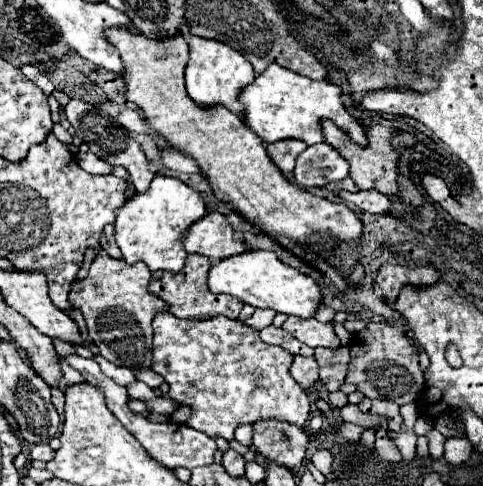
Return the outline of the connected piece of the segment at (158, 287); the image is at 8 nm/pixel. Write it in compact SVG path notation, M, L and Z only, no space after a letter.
M197 253L187 255L185 259L185 267L177 273L169 273L169 271L155 271L151 275L149 281L149 291L163 299L169 305L169 311L175 317L185 317L185 319L207 319L207 317L215 317L215 315L225 315L229 319L237 319L237 315L241 313L243 303L237 297L231 295L215 295L207 289L207 269L211 267L209 259Z

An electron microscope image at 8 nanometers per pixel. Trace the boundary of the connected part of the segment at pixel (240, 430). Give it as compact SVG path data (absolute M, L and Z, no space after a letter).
M243 424L237 427L234 433L234 439L242 445L249 446L252 443L253 427L250 424Z

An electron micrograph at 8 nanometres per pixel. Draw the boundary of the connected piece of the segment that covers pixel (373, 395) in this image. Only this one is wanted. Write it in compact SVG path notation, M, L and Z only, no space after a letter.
M367 323L351 341L351 361L347 383L353 383L369 399L389 399L397 405L415 401L425 389L425 377L419 369L419 355L405 333L387 323Z

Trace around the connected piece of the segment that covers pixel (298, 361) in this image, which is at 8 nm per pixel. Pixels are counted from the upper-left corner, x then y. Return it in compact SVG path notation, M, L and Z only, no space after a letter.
M297 355L293 365L291 365L291 375L293 379L303 387L311 387L317 379L319 379L319 367L317 367L317 361L313 357L303 357L303 355Z

